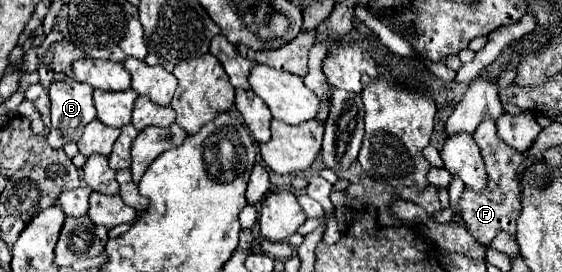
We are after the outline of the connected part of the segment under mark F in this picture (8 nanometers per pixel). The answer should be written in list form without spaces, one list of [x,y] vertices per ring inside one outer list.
[[[483,120],[477,130],[475,130],[475,140],[477,146],[481,150],[481,156],[485,160],[485,170],[487,170],[487,186],[485,192],[477,194],[471,188],[463,190],[463,196],[459,200],[459,210],[461,210],[461,218],[469,230],[469,234],[489,246],[491,240],[499,234],[499,232],[507,232],[513,234],[517,232],[515,228],[515,220],[521,212],[521,202],[519,202],[519,178],[517,178],[517,168],[523,162],[523,154],[515,152],[511,146],[507,146],[499,136],[497,136],[497,128],[495,128],[495,120]]]

